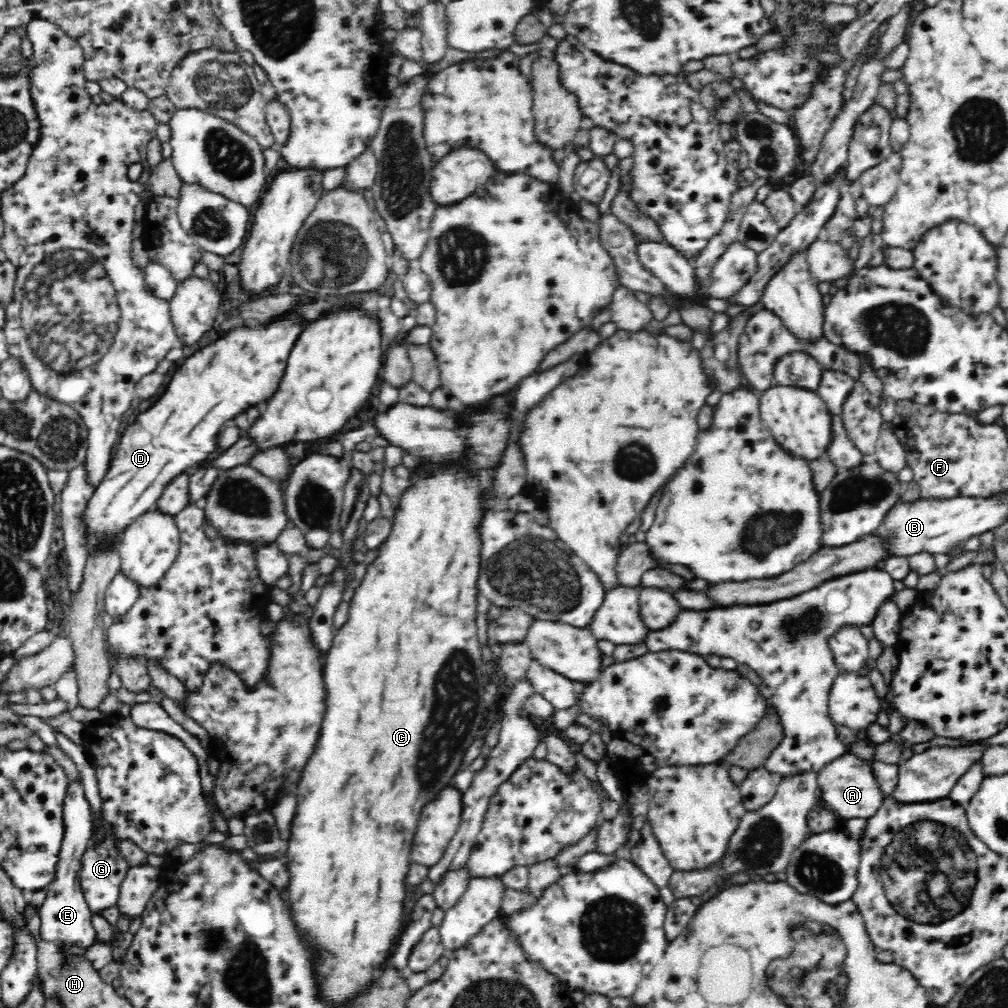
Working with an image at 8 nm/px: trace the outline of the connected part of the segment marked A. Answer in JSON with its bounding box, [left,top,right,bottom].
[817,752,885,821]

